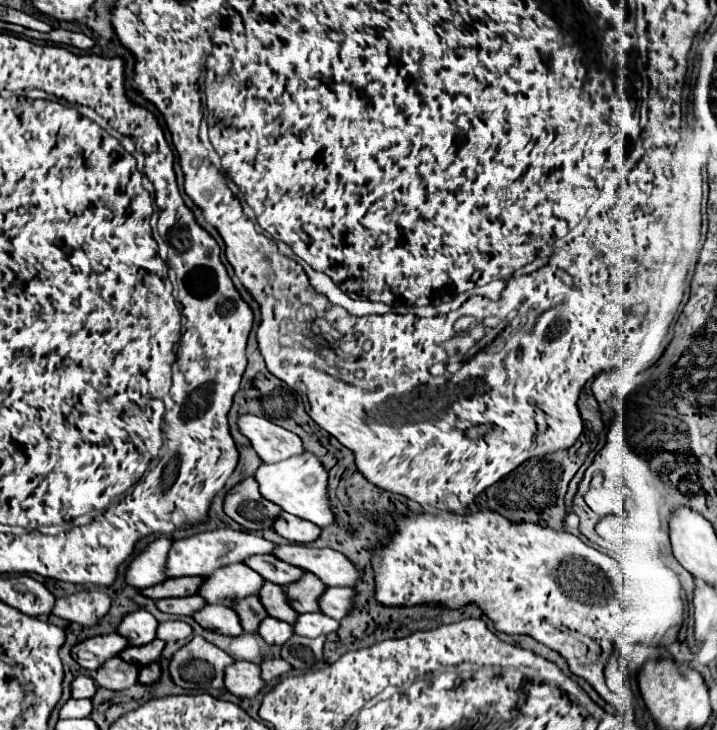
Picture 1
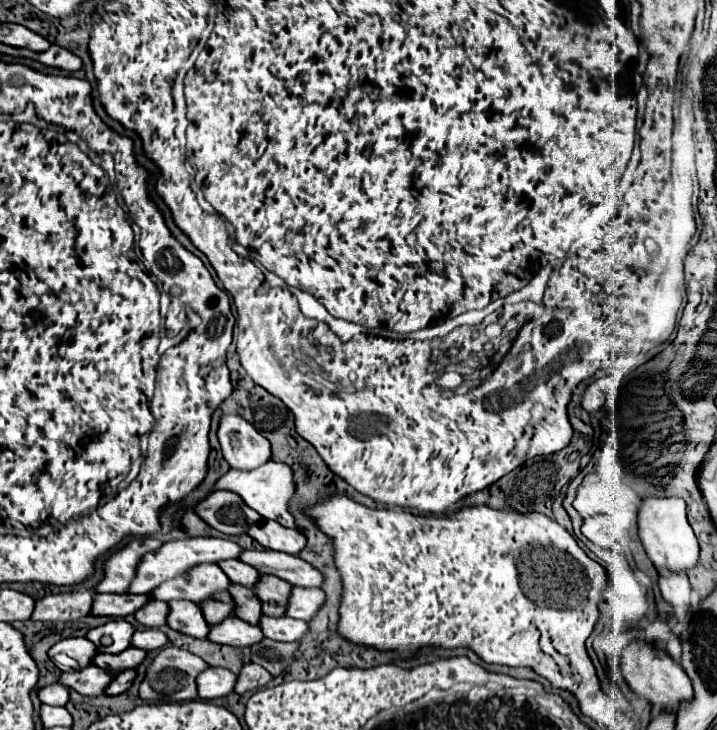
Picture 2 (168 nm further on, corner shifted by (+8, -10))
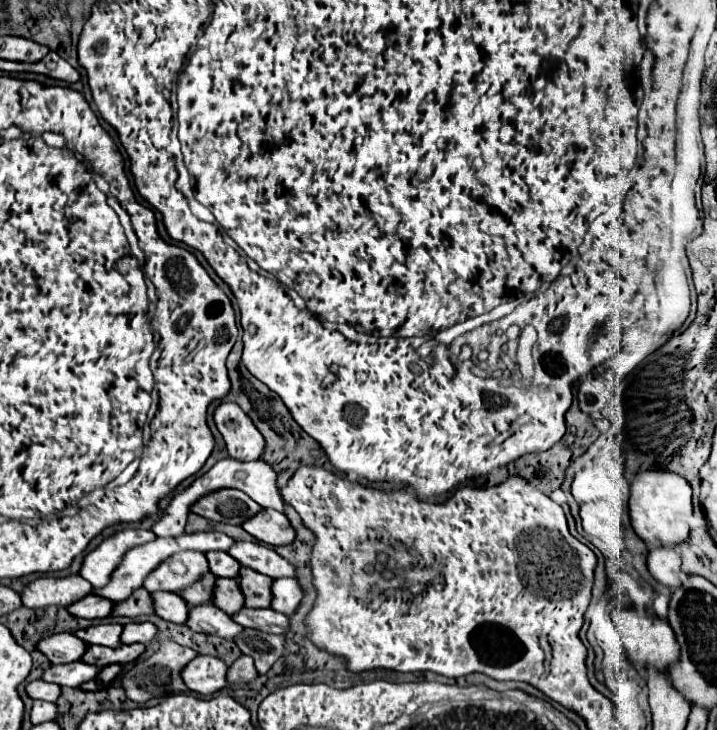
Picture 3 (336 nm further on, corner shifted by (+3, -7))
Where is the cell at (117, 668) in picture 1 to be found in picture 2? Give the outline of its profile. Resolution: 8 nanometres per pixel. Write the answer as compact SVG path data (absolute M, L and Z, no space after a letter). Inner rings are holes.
M90 664L84 670L62 674L60 682L68 688L74 688L82 696L100 696L106 692L106 688L110 686L110 682L114 678L116 678L114 672L108 672L108 670L102 670L94 664Z

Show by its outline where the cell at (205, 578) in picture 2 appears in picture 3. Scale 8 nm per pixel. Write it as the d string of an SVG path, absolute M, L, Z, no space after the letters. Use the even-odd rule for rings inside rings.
M179 551L177 555L171 555L145 577L143 587L153 591L179 591L195 583L203 573L207 573L207 559L201 555L201 551Z

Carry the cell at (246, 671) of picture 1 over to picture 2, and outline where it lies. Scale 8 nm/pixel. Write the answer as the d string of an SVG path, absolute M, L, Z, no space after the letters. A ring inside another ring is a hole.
M208 668L198 676L198 692L200 698L210 700L210 698L224 698L234 692L236 686L236 674L232 674L226 668Z

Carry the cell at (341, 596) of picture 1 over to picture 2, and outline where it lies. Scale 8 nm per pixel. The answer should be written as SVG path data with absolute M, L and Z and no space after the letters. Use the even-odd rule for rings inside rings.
M294 586L286 616L310 622L312 614L316 614L316 610L320 610L320 606L324 606L324 590Z

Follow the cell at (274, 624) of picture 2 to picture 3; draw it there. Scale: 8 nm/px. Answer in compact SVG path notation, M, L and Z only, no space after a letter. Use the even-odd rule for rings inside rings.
M243 607L237 615L231 615L235 623L241 627L251 627L267 633L285 633L289 629L289 619L271 609L247 609Z

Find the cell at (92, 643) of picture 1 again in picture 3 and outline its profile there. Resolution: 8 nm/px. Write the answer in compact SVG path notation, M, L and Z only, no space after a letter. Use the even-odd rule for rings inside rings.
M55 633L43 637L37 645L37 651L41 651L53 665L57 663L73 663L79 661L85 653L87 645L77 639L73 633Z

